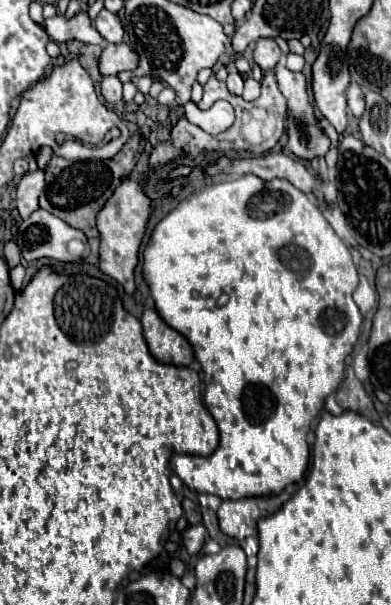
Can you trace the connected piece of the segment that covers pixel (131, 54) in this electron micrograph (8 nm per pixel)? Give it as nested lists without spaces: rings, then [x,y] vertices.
[[[109,43],[101,53],[101,75],[117,75],[125,69],[135,69],[139,65],[139,55],[135,49],[131,49],[127,43],[113,45]]]

